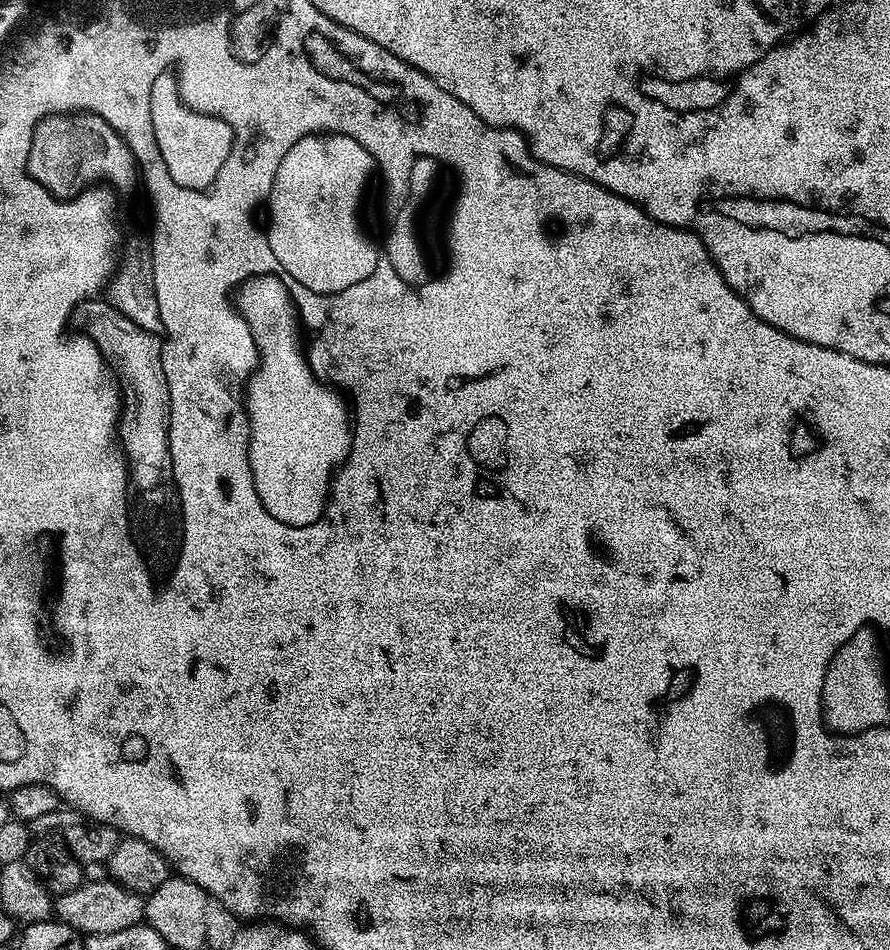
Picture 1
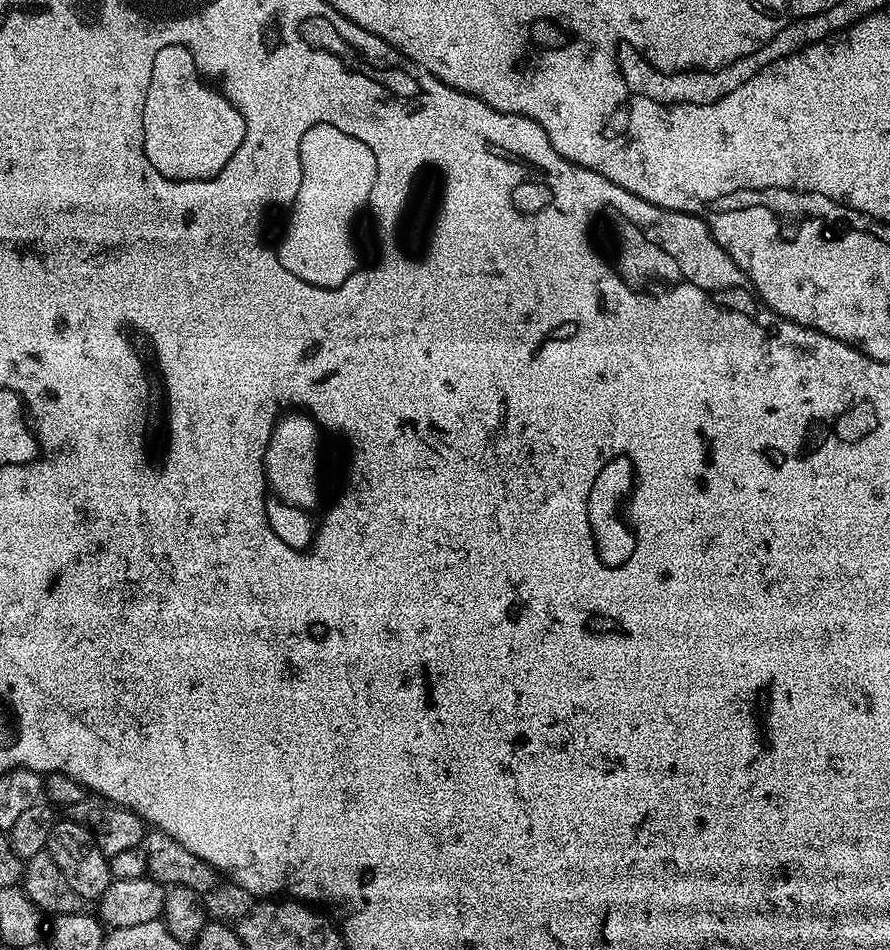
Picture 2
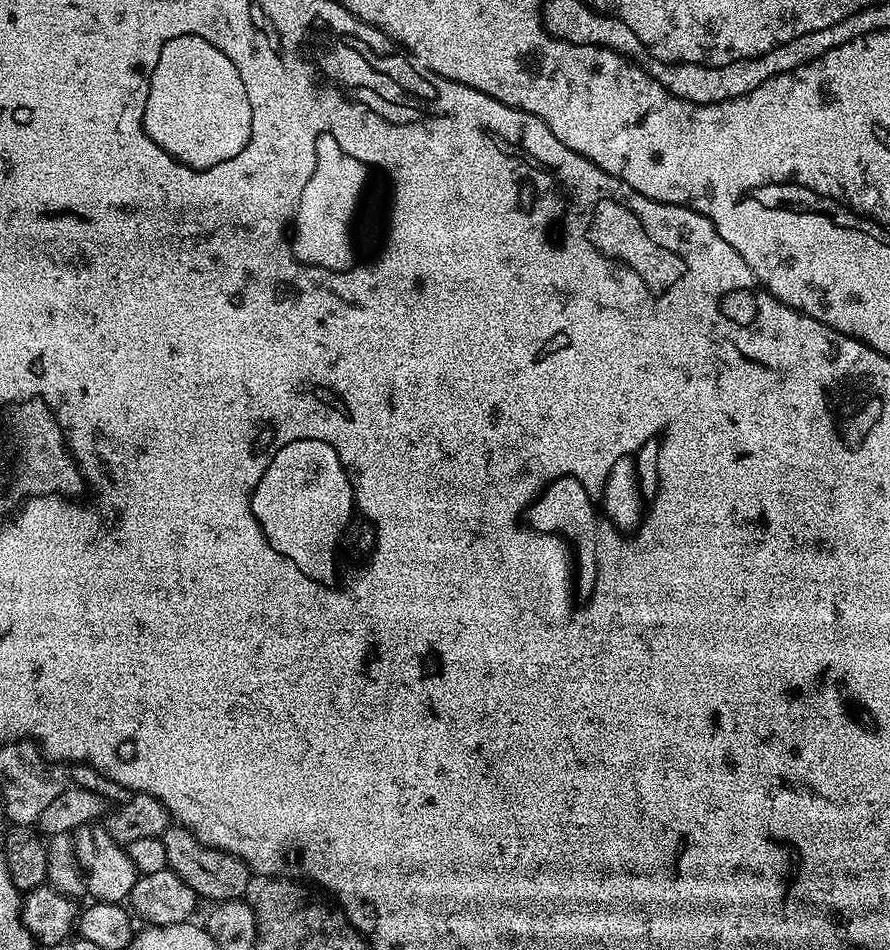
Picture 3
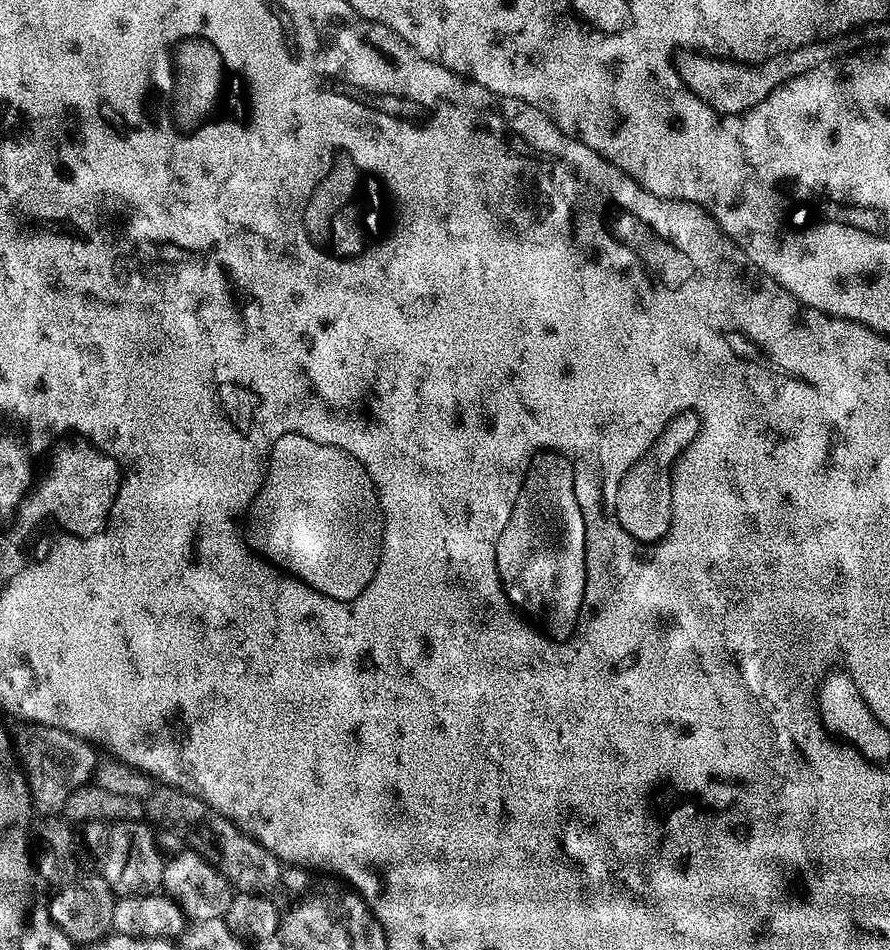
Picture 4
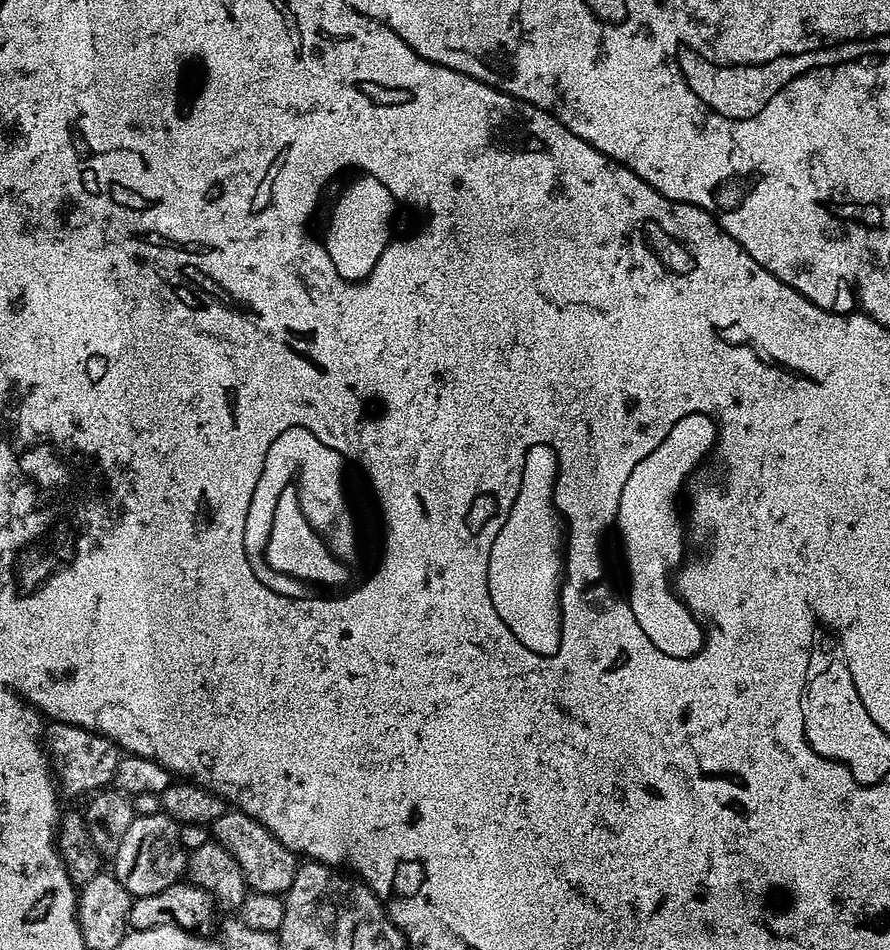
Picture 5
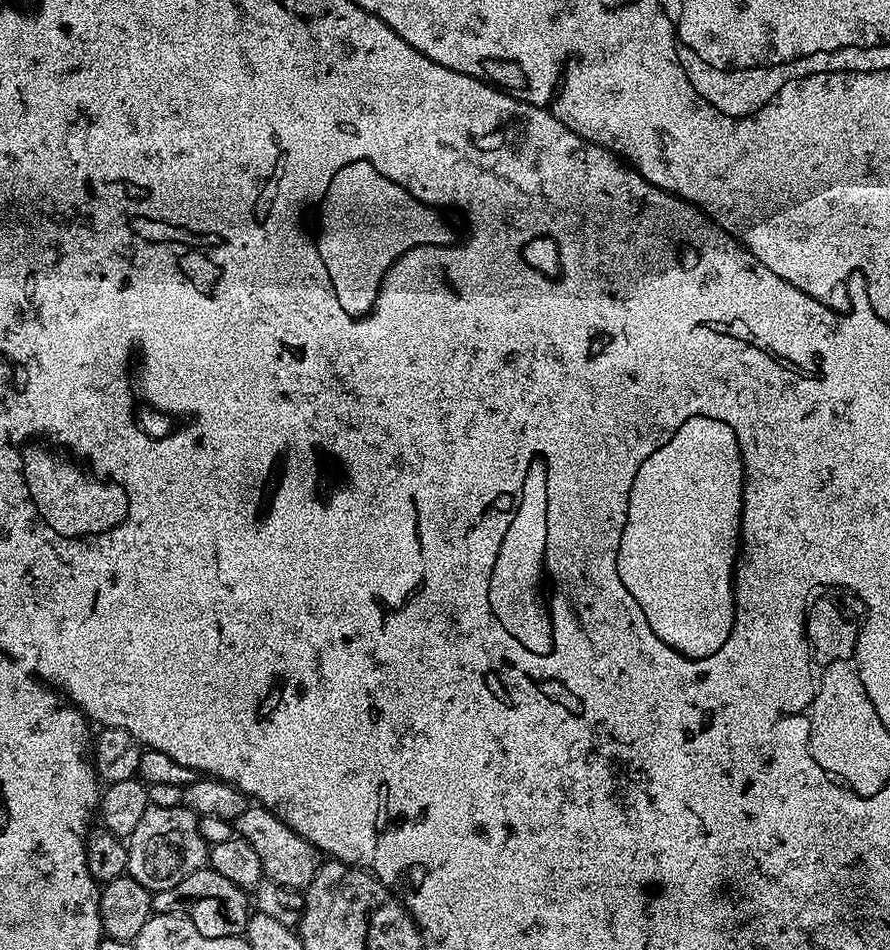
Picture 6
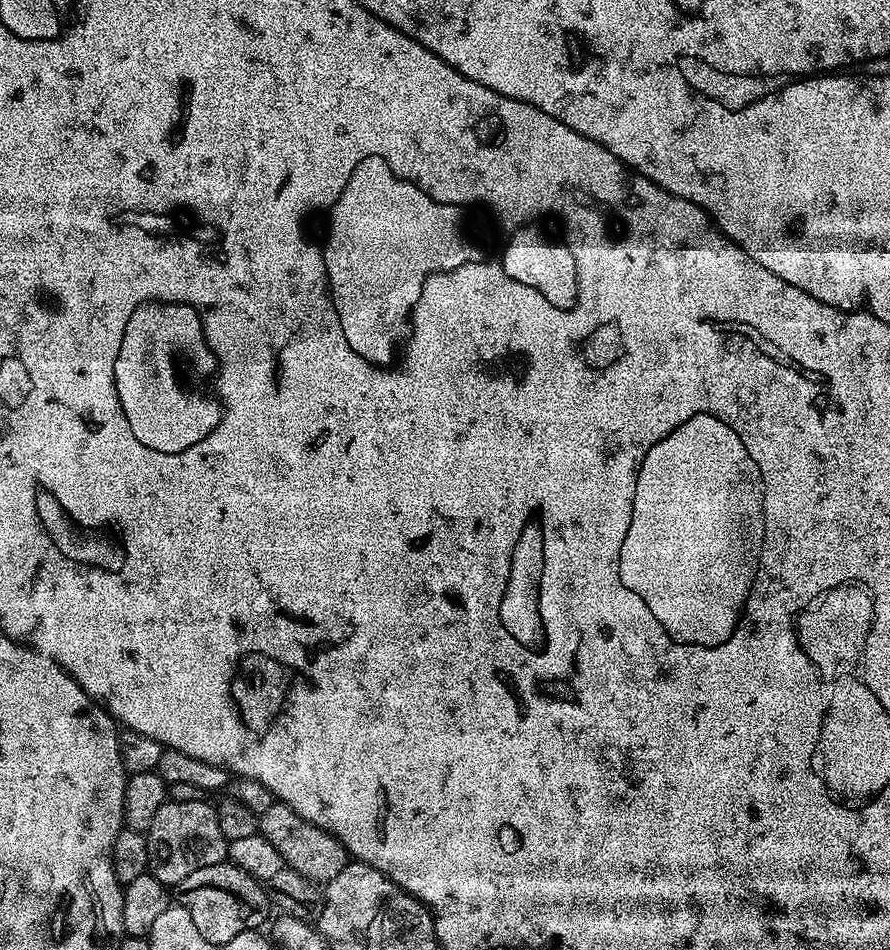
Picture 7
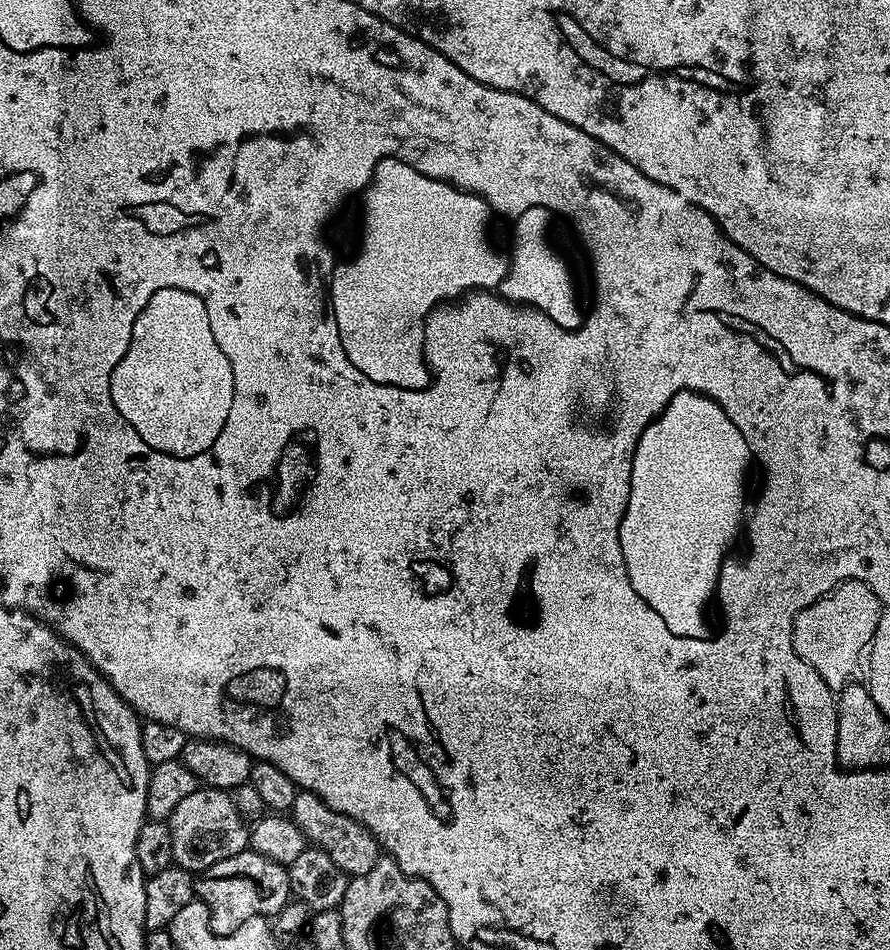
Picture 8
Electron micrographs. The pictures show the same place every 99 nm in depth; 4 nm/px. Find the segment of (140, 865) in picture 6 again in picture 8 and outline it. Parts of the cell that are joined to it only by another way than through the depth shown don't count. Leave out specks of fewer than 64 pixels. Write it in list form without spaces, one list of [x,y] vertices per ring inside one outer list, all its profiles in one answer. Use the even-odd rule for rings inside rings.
[[[196,787],[194,794],[182,798],[182,802],[174,806],[166,823],[175,867],[193,874],[205,872],[214,866],[214,862],[222,862],[222,858],[242,854],[250,844],[249,821],[244,819],[233,797],[223,788]]]

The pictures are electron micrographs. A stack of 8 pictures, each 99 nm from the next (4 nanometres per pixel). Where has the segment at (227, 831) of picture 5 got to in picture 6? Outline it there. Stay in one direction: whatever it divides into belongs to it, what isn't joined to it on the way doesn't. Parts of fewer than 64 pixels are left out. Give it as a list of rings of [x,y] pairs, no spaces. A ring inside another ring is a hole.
[[[250,806],[234,821],[234,832],[239,839],[254,846],[254,854],[262,862],[265,877],[287,888],[307,889],[308,883],[316,877],[322,860],[310,842],[306,842],[294,829],[286,826],[268,808]]]

